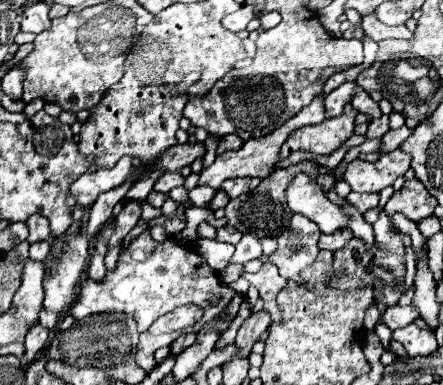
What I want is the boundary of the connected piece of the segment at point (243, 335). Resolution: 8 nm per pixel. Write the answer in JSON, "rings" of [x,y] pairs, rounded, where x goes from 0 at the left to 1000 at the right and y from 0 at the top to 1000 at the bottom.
{"rings":[[[598,805],[580,810],[580,816],[567,816],[549,847],[540,852],[535,862],[535,878],[530,878],[530,894],[544,904],[544,914],[535,919],[535,930],[553,930],[567,919],[567,904],[571,894],[580,888],[580,878],[607,852],[607,816]]]}

